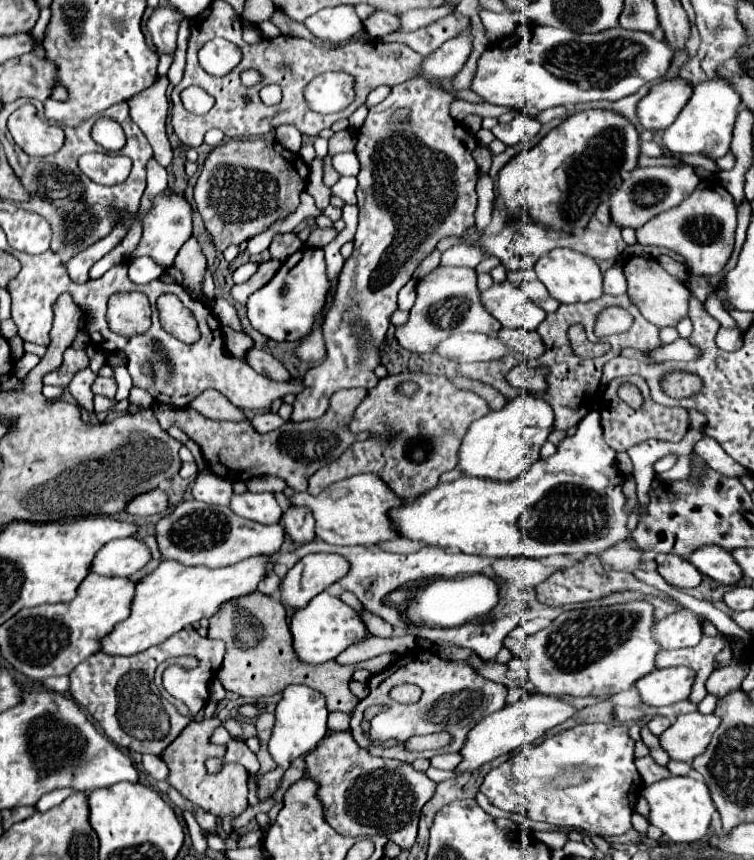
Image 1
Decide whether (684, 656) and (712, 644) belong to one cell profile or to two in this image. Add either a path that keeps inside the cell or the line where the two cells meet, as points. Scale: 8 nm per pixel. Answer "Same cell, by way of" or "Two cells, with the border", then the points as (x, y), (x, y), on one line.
Same cell, by way of (697, 653)

